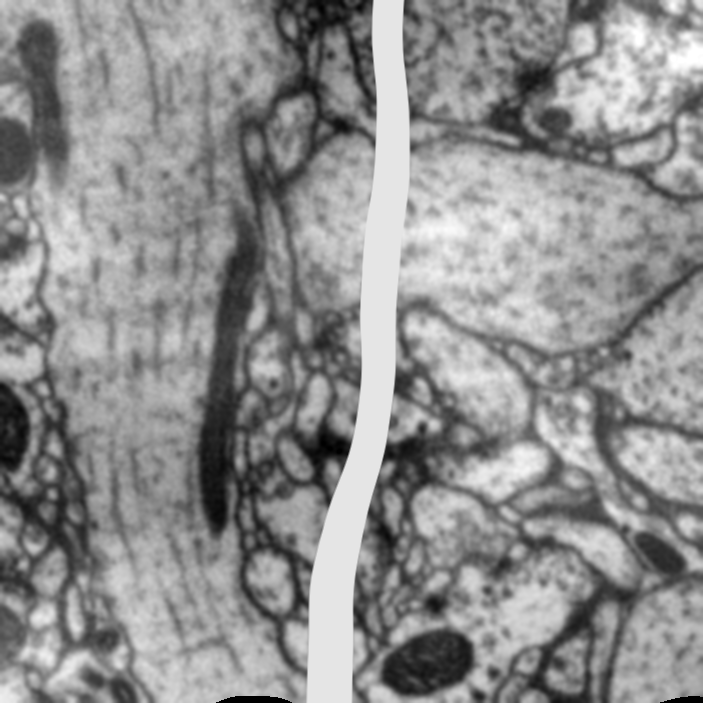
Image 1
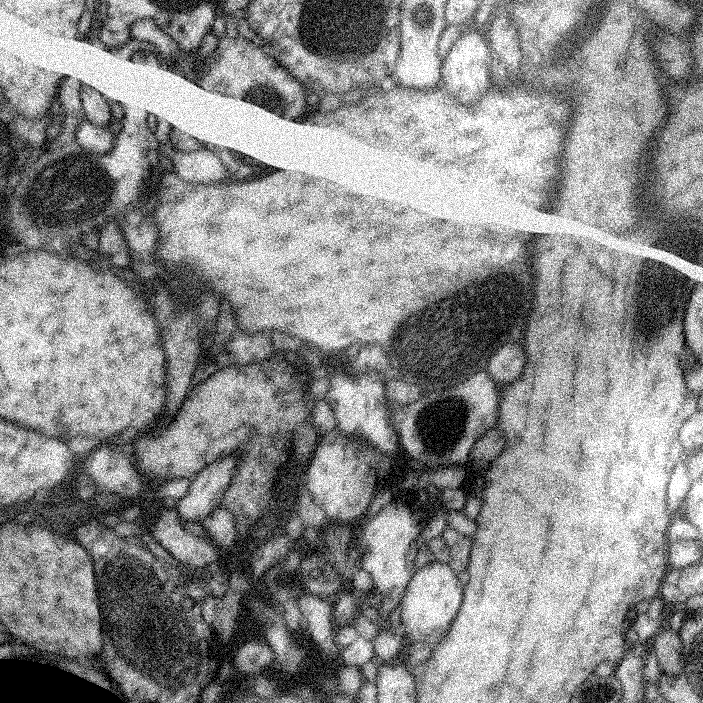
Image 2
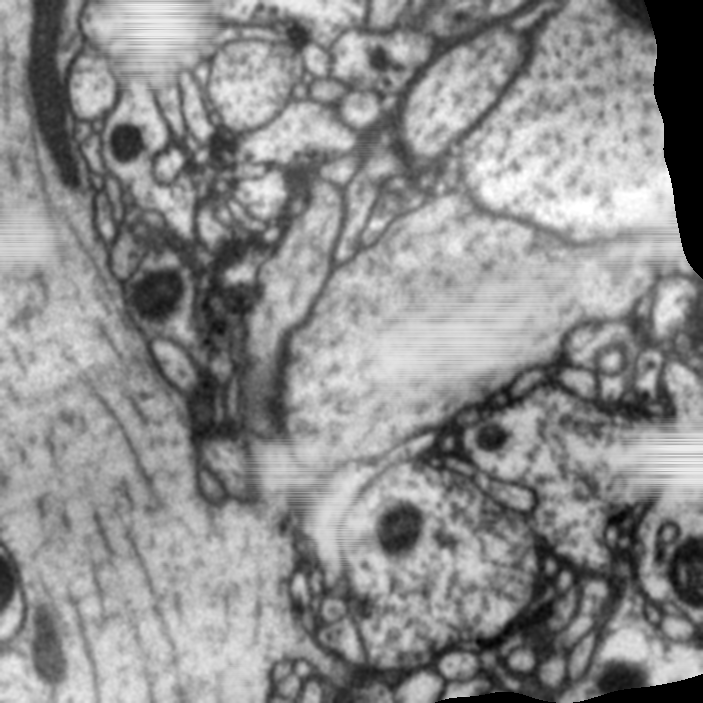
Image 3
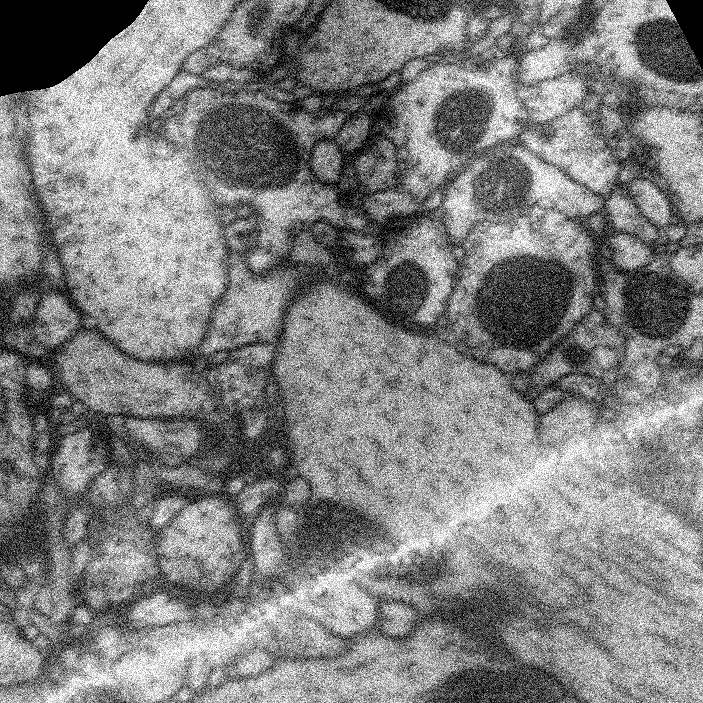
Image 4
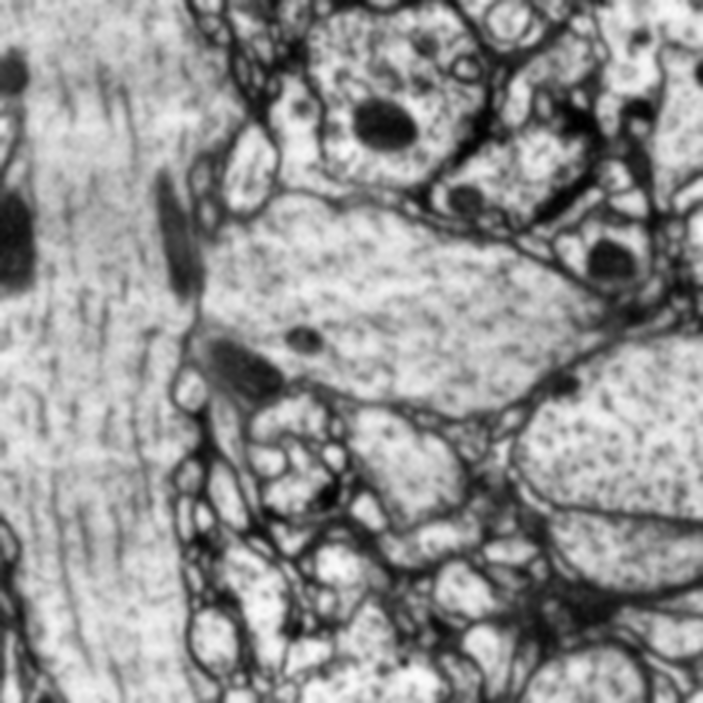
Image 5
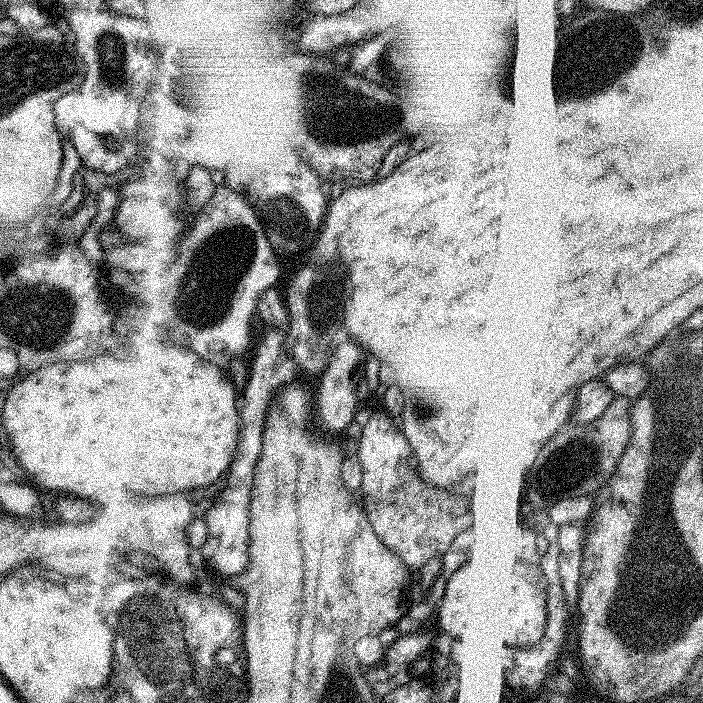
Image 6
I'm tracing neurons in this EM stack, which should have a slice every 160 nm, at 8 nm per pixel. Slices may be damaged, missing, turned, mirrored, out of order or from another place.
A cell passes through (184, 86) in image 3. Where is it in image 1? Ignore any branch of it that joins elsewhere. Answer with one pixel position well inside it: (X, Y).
(393, 505)

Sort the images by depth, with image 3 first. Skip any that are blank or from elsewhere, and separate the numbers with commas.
3, 1, 5, 2, 4, 6

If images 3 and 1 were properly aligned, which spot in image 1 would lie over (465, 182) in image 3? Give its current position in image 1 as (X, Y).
(626, 366)

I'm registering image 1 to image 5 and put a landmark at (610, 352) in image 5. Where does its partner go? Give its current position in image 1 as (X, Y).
(692, 270)

